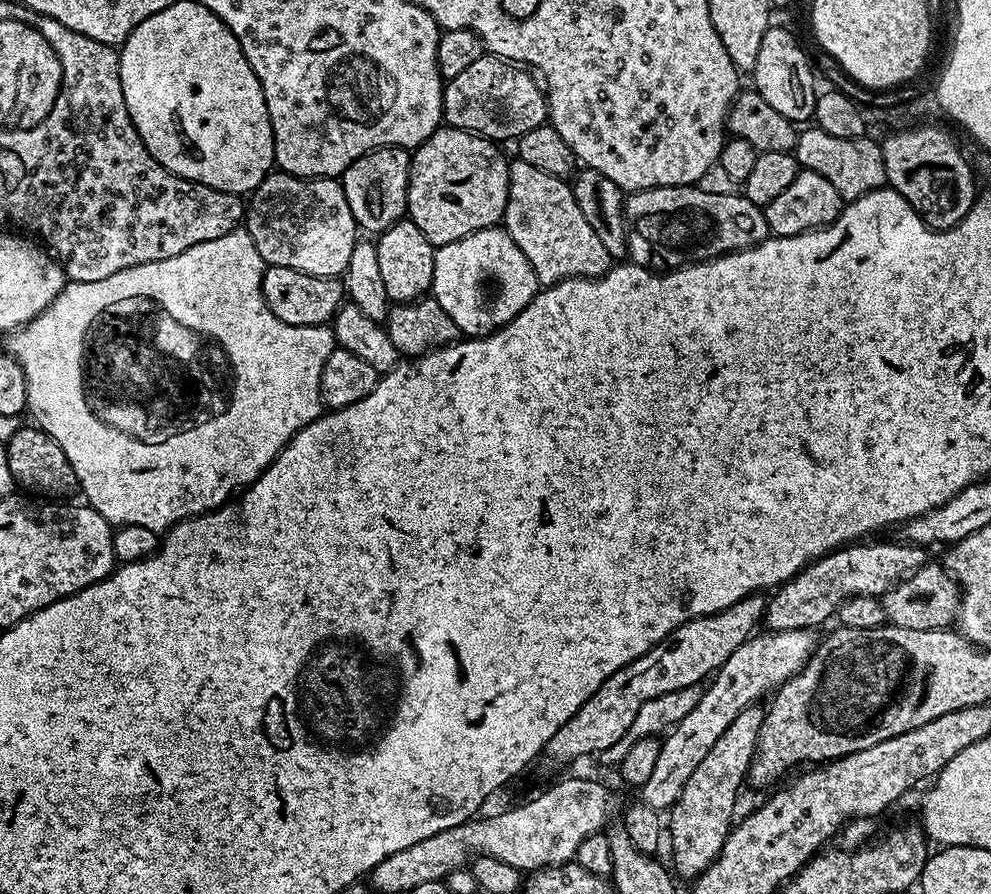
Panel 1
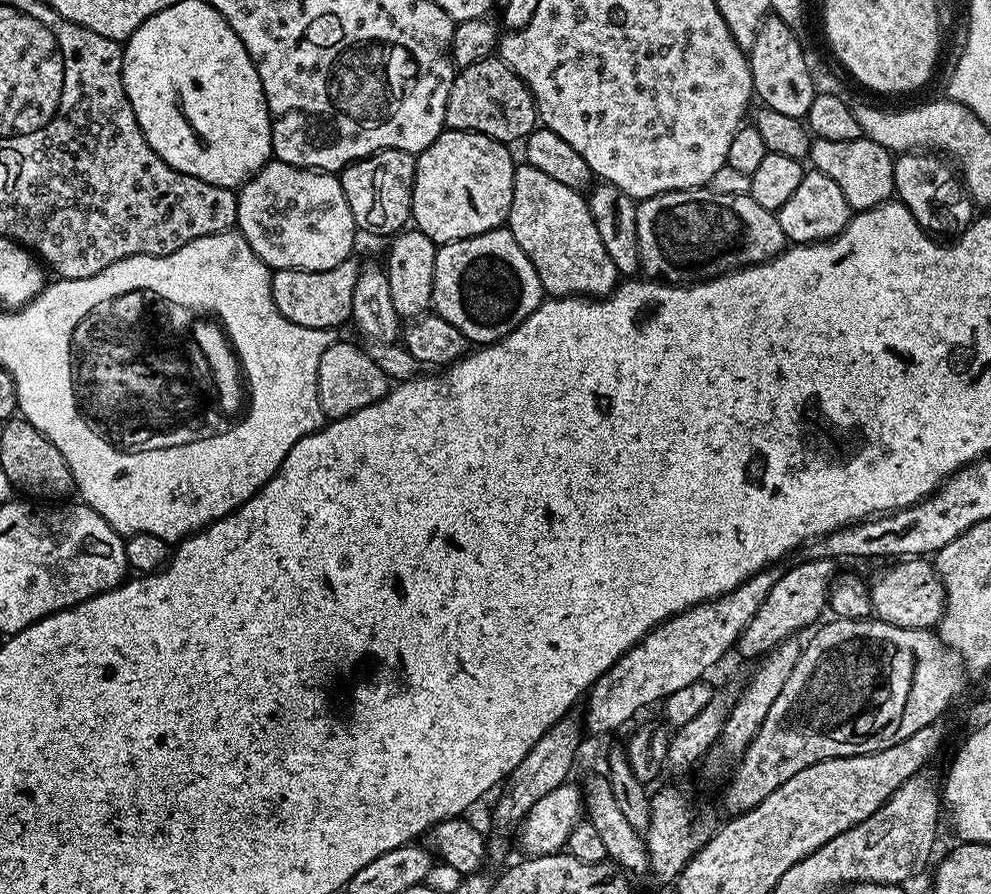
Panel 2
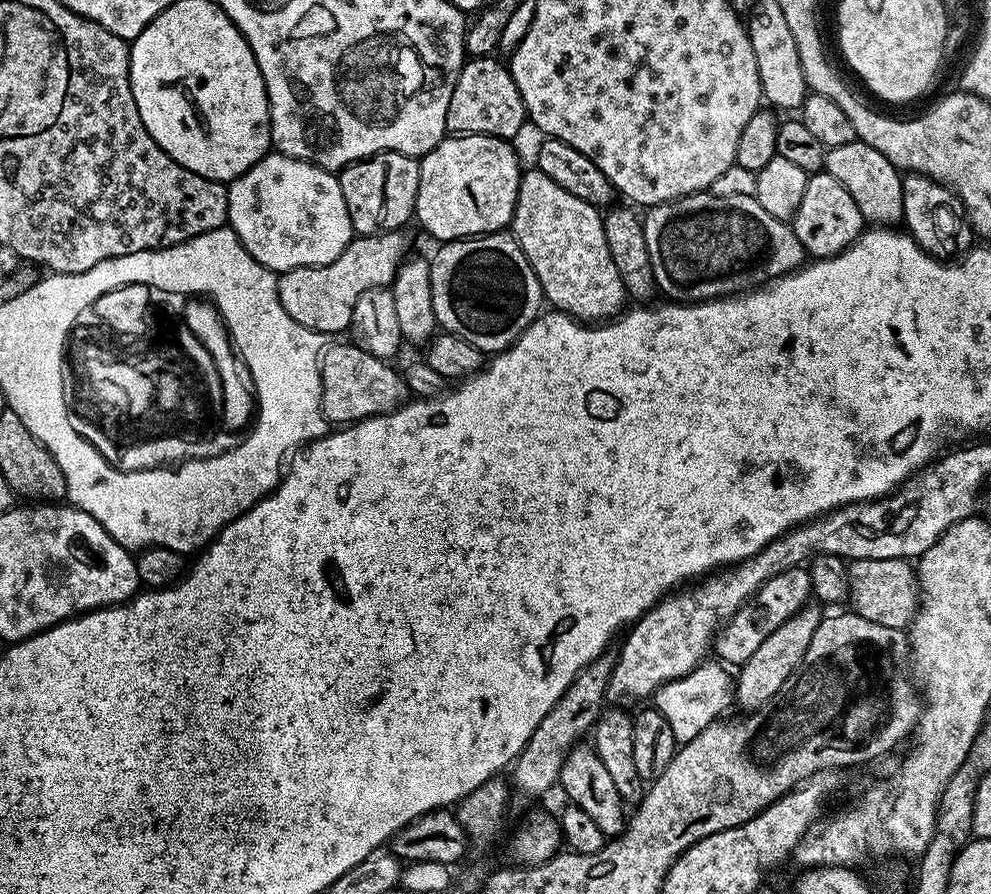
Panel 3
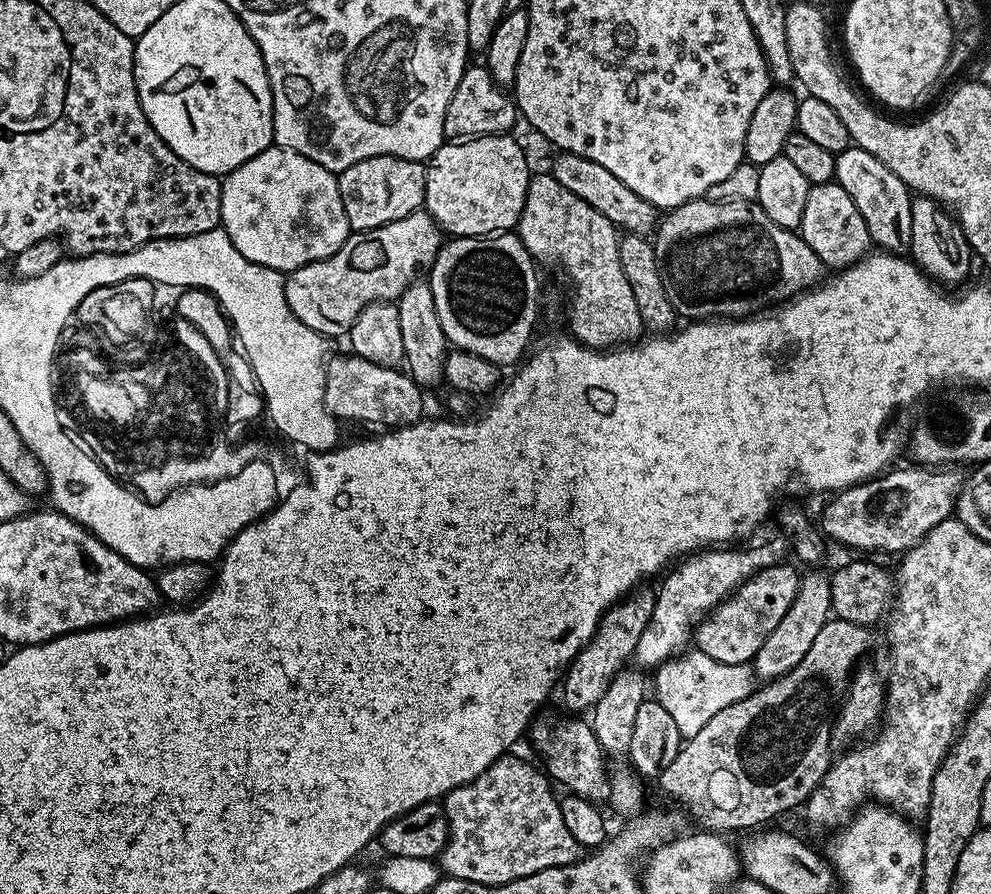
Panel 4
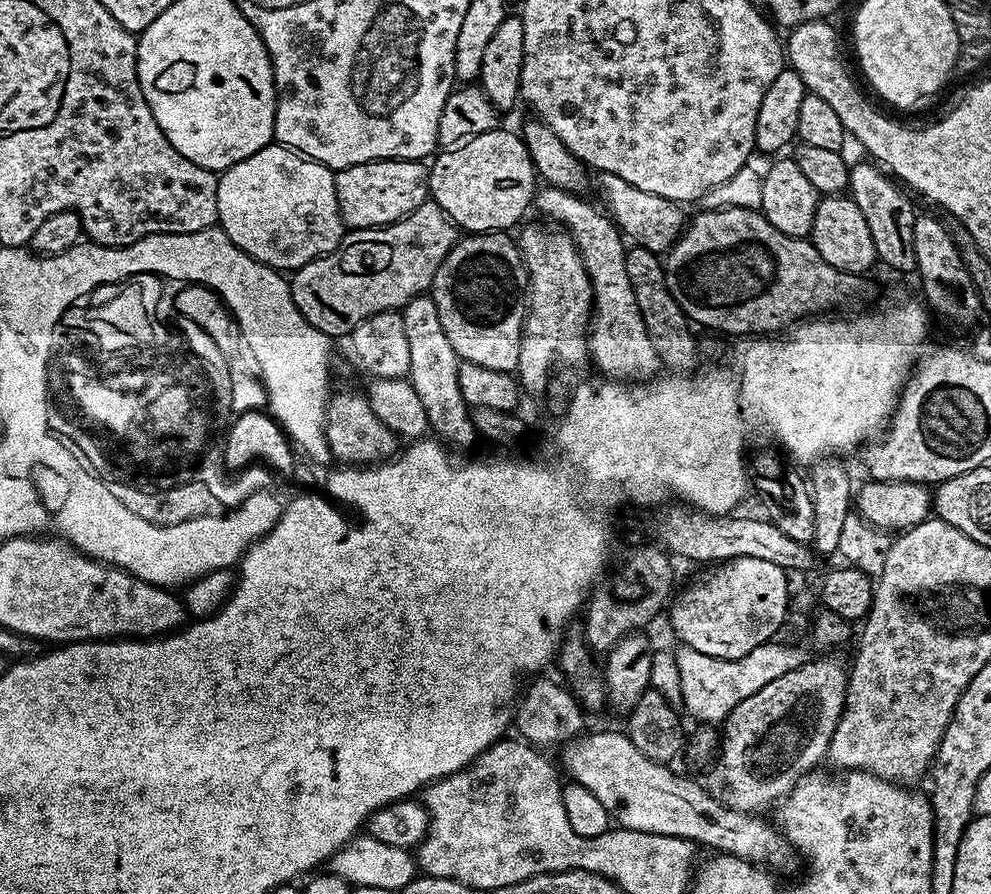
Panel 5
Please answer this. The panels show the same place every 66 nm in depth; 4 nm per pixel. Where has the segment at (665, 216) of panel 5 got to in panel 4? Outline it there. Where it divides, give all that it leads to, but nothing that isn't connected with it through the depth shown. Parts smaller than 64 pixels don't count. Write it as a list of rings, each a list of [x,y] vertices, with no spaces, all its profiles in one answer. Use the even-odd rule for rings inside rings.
[[[560,152],[557,157],[550,168],[550,175],[558,182],[562,182],[562,186],[566,186],[566,190],[570,190],[570,194],[578,194],[578,198],[582,198],[582,202],[590,202],[590,206],[594,206],[594,210],[598,210],[598,214],[606,214],[606,218],[610,218],[612,224],[617,226],[625,224],[628,232],[645,238],[651,237],[655,233],[658,209],[650,202],[646,202],[646,198],[638,198],[638,194],[634,194],[634,190],[630,190],[626,186],[626,182],[614,178],[614,174],[610,174],[610,170],[598,166],[598,162],[590,162],[590,158],[582,158],[573,152]]]

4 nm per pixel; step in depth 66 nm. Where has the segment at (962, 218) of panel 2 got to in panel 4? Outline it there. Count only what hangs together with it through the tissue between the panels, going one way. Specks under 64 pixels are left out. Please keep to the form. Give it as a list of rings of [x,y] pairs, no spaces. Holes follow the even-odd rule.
[[[917,195],[910,206],[910,256],[915,263],[919,264],[921,272],[929,280],[940,286],[949,286],[948,284],[963,285],[964,279],[968,276],[968,271],[972,268],[974,253],[966,234],[962,230],[959,220],[945,205],[940,201],[932,199],[930,196]]]

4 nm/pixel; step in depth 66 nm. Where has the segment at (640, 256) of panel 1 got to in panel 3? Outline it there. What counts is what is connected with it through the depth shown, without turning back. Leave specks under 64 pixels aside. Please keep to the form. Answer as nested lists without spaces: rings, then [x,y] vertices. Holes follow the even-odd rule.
[[[705,190],[695,192],[689,196],[683,196],[677,200],[668,200],[665,204],[654,204],[647,209],[648,213],[643,213],[642,223],[646,234],[646,250],[650,250],[650,266],[654,270],[657,289],[661,293],[665,292],[667,299],[681,304],[700,304],[704,300],[719,300],[721,296],[735,296],[741,292],[759,288],[768,283],[769,280],[777,280],[779,276],[784,276],[788,272],[794,272],[805,263],[806,253],[802,242],[794,234],[791,223],[774,218],[774,214],[769,214],[758,206],[755,195],[743,196],[734,194],[733,196],[713,196],[711,191]]]

